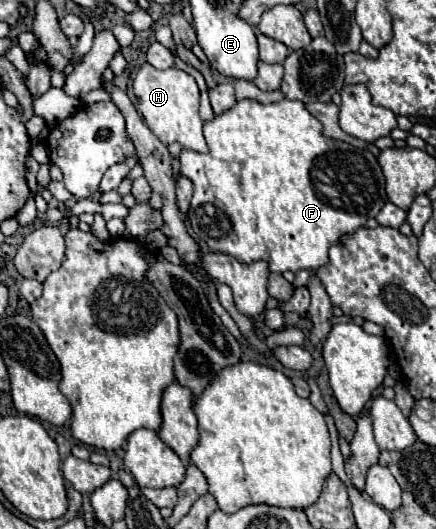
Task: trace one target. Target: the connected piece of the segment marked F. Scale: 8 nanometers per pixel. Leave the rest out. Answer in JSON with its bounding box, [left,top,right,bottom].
[180,100,388,272]

